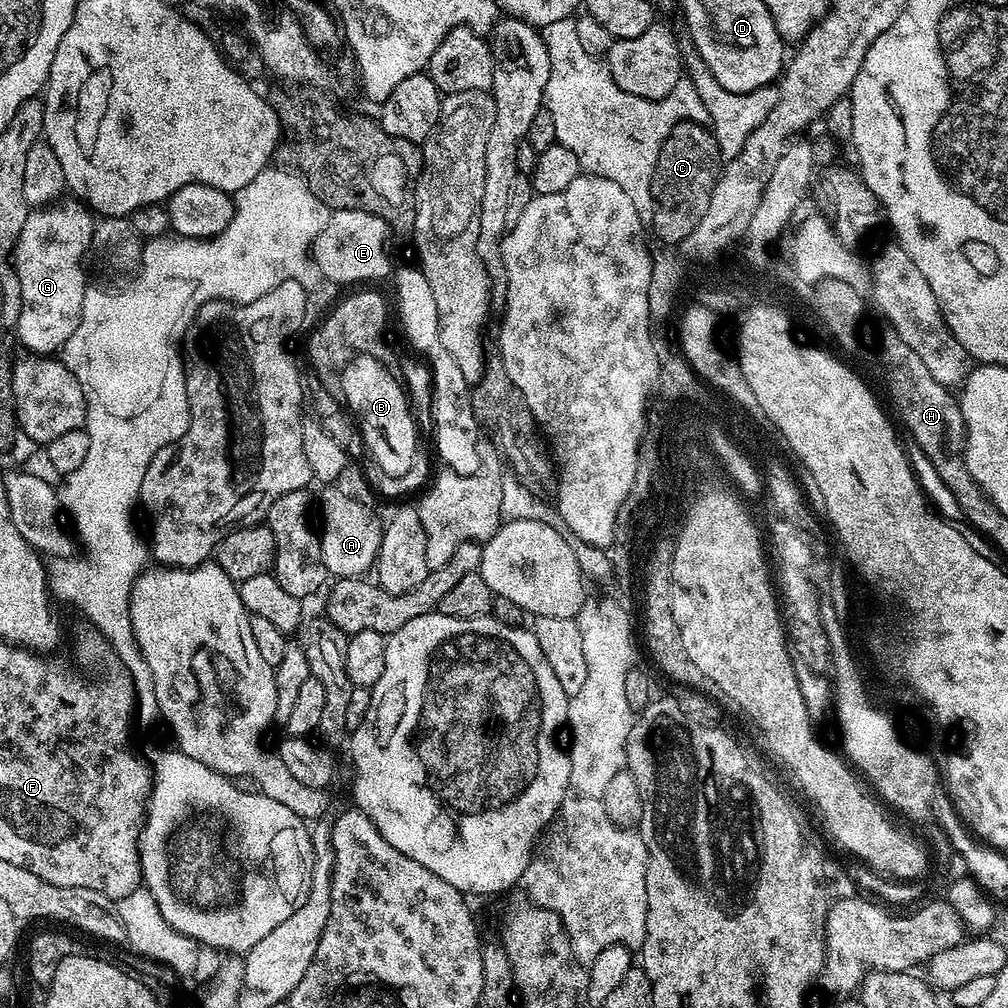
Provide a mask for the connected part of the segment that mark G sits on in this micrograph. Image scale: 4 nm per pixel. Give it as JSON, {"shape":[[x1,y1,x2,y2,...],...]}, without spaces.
{"shape":[[64,198,29,211,14,249,18,282,22,282,22,314,18,314,14,335,29,353,59,353,80,325,86,287,80,259,84,251,89,251,93,225,93,213,75,198]]}

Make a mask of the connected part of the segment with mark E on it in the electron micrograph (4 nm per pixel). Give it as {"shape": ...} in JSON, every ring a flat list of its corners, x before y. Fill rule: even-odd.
{"shape":[[335,210,326,226,322,226,322,234,312,241,310,255,323,279,333,280,339,286,360,286,363,280,380,280,393,271,394,263,388,257,388,235,388,224,366,210]]}

